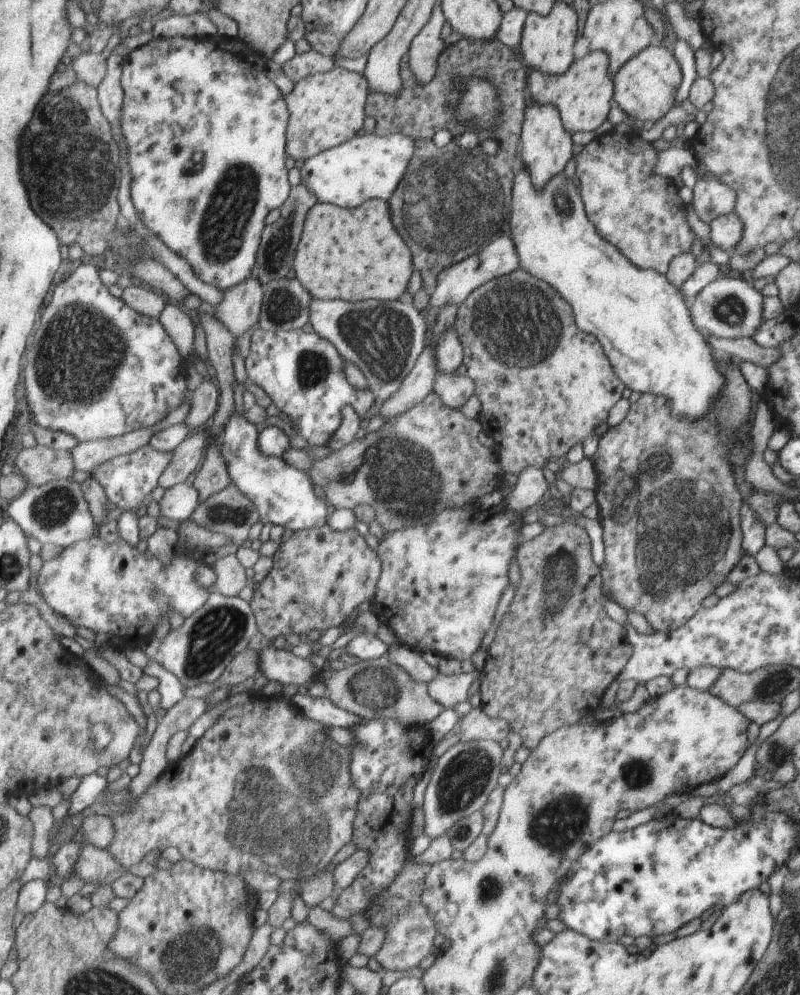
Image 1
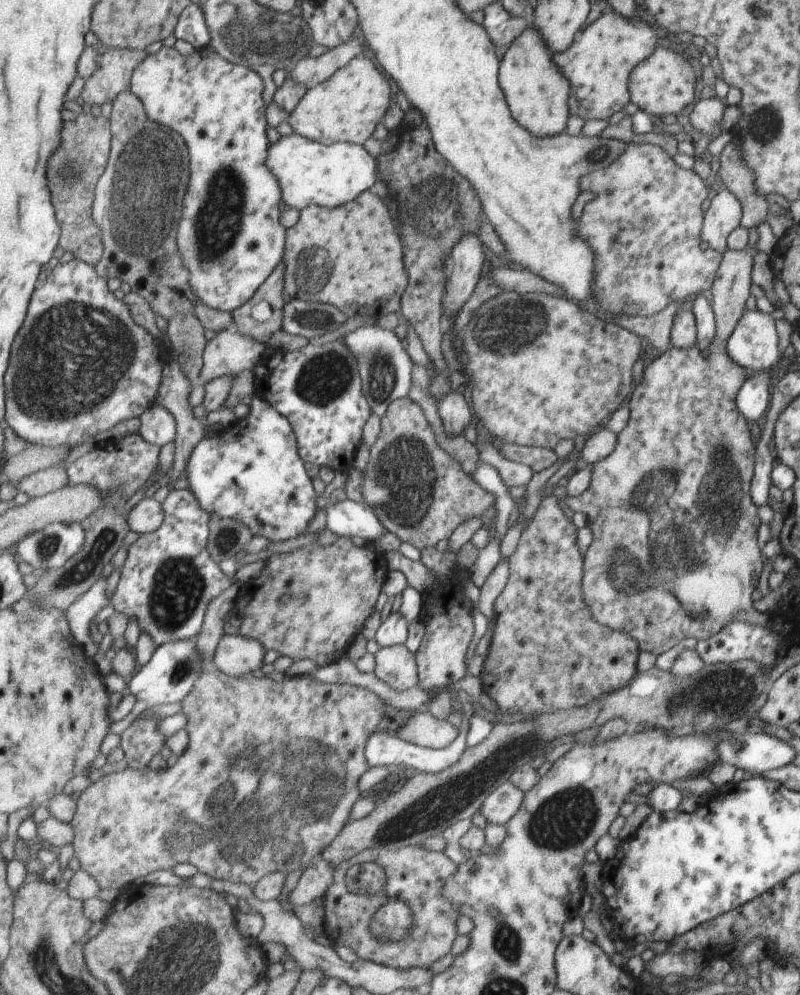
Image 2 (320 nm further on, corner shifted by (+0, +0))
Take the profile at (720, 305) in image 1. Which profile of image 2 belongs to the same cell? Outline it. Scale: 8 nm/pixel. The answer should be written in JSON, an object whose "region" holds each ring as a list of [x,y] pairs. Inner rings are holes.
{"region":[[[754,308],[744,310],[740,320],[741,326],[733,329],[726,340],[726,354],[742,369],[761,371],[761,368],[771,368],[781,356],[774,319],[769,313]]]}

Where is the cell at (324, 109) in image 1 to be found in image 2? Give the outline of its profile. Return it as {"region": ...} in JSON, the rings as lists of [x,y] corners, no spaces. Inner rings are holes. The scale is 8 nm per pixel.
{"region":[[[355,57],[342,66],[323,84],[308,89],[296,109],[290,114],[289,125],[294,132],[325,145],[348,142],[362,145],[373,136],[393,102],[393,88],[375,62],[367,57]]]}

